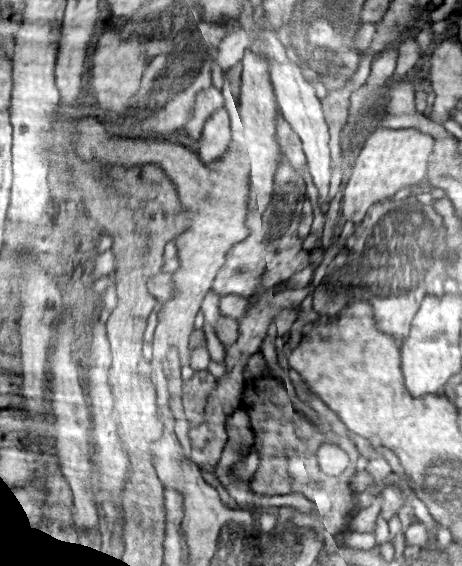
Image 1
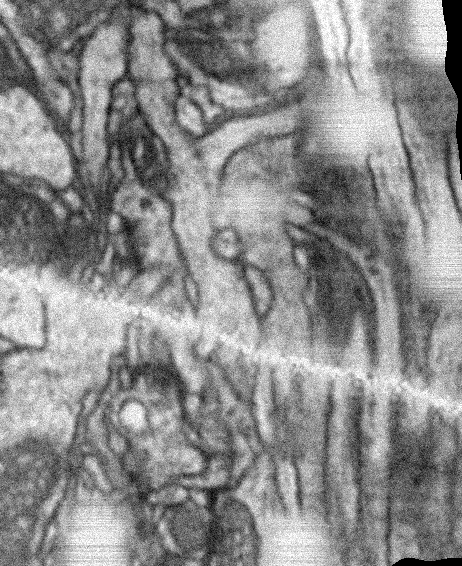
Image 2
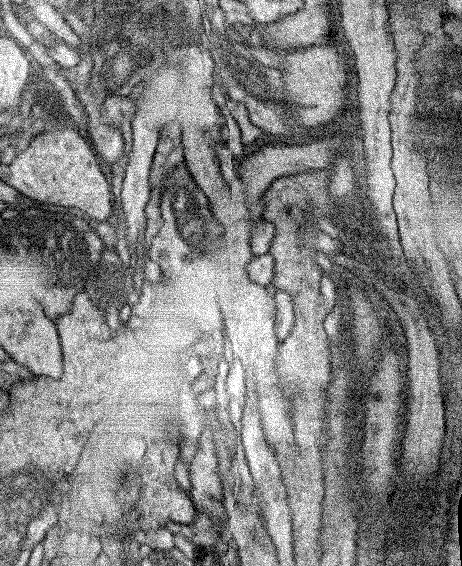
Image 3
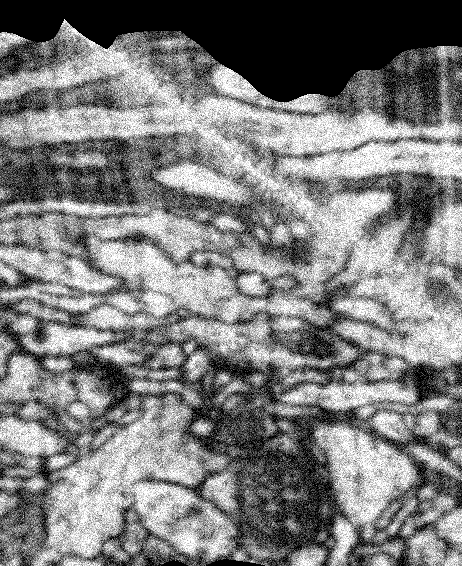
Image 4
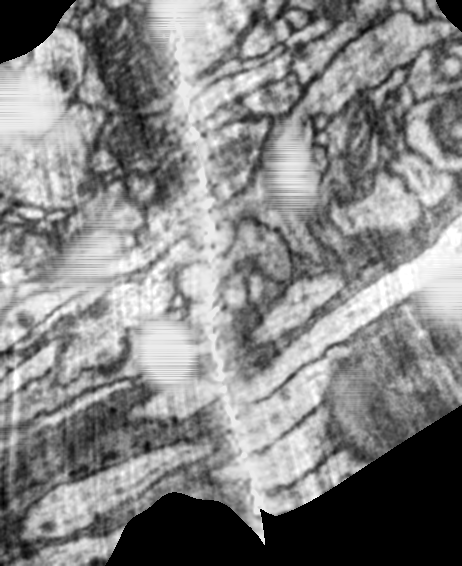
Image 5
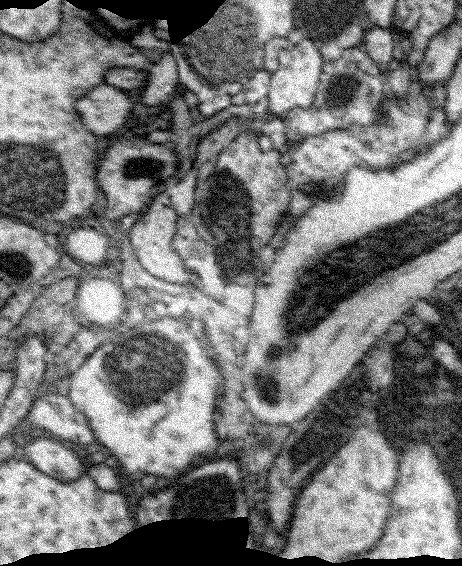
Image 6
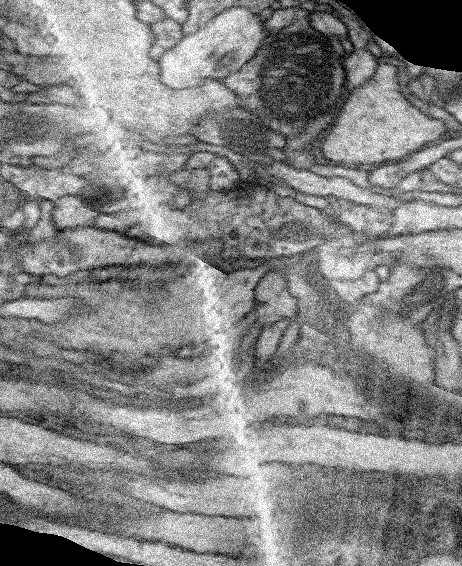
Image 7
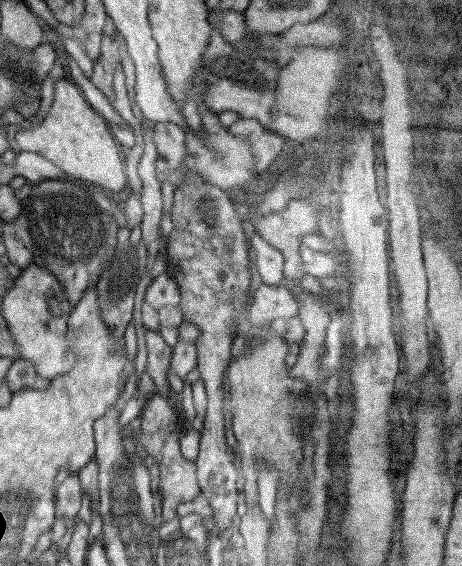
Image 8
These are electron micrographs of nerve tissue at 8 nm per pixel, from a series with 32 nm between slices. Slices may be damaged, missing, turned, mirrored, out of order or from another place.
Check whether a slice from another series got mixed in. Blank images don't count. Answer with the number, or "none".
6

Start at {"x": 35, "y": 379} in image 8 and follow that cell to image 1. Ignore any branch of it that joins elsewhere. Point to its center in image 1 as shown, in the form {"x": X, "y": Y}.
{"x": 460, "y": 399}

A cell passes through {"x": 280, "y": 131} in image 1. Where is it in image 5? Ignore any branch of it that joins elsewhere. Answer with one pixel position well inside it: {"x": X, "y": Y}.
{"x": 277, "y": 100}

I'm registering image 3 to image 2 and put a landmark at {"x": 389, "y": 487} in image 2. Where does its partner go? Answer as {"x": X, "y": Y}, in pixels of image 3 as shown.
{"x": 389, "y": 514}

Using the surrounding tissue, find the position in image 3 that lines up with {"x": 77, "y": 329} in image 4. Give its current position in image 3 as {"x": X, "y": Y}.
{"x": 215, "y": 463}

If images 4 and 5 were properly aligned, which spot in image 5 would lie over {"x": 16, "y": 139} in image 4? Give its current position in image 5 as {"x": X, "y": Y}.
{"x": 55, "y": 501}

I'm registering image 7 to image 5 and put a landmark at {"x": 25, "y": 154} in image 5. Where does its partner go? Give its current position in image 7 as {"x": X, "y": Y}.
{"x": 149, "y": 89}

